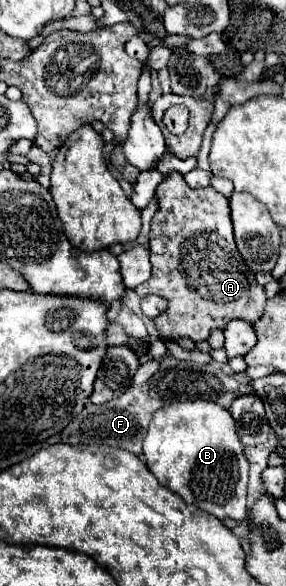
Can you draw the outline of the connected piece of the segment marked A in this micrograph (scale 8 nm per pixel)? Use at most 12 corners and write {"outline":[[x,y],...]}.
{"outline":[[157,186],[153,274],[167,340],[257,322],[267,296],[235,246],[229,200]]}

